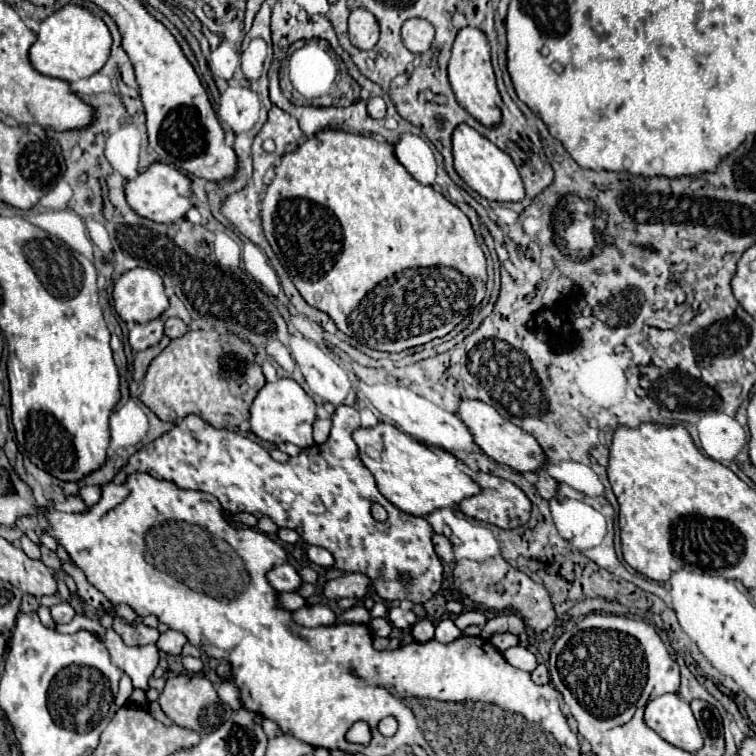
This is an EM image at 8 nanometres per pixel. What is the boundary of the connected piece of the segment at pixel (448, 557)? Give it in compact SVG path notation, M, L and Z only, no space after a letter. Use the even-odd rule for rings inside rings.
M434 534L434 536L432 536L432 542L434 542L436 554L438 554L444 562L452 562L452 560L454 560L452 544L450 544L450 540L448 540L444 534Z

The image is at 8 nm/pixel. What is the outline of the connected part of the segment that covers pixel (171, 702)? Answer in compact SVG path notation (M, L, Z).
M180 674L180 676L168 678L166 686L164 686L164 690L162 690L160 698L158 698L158 702L160 702L164 714L170 720L174 720L182 728L198 732L200 736L214 732L216 728L220 728L232 716L232 710L226 704L220 702L214 684L208 678L204 678L204 676Z

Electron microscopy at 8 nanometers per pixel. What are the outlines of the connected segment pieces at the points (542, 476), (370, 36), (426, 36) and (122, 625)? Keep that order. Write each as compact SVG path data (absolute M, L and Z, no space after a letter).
M536 470L534 472L536 474L536 490L538 490L538 494L542 496L542 498L546 498L546 500L550 500L552 496L556 496L556 486L558 486L558 482L546 472L546 470Z
M356 8L348 18L350 42L360 50L372 50L378 42L378 22L374 15L364 8Z
M412 18L403 24L401 36L406 48L414 54L424 54L430 50L432 40L434 40L434 28L428 20Z
M114 618L114 630L120 634L120 638L128 646L146 646L146 644L156 644L158 640L158 630L148 628L144 624L128 624L122 618Z

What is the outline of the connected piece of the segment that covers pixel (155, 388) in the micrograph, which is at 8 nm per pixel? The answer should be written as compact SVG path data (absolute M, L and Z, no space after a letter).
M190 330L152 360L142 380L140 400L164 422L198 414L214 428L238 428L250 418L250 404L264 384L266 378L250 342L230 332Z

